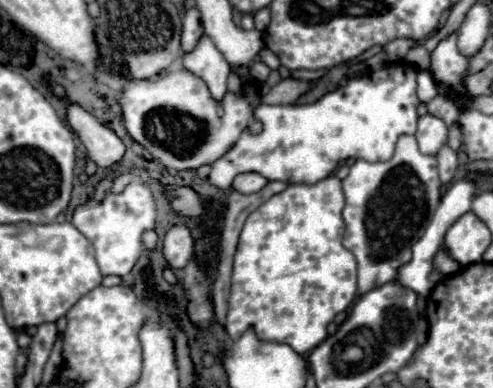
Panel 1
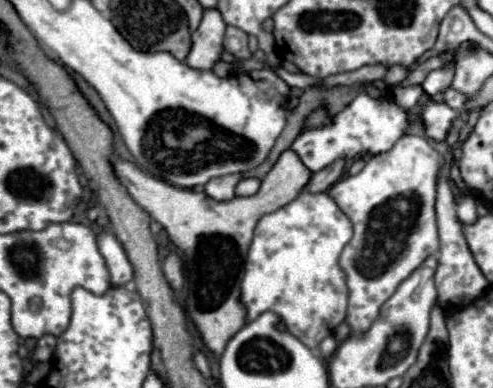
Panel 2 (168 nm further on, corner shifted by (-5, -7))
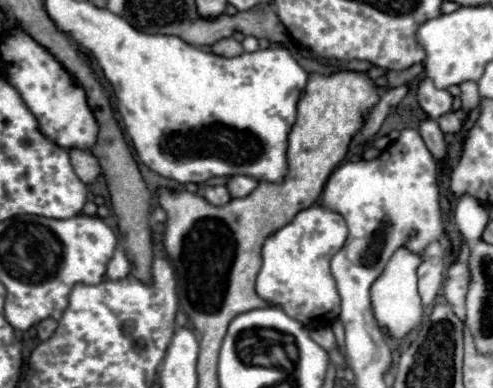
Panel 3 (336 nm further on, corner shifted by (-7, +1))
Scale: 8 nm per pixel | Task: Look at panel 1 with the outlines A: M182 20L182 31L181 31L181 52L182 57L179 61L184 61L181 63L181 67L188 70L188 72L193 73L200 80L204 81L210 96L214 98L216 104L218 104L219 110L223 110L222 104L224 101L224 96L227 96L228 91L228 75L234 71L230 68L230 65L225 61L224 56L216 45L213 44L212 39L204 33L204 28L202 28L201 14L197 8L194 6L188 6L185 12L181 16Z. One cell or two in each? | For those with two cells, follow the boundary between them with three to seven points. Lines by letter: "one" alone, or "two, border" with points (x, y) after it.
A: two, border (205, 34), (189, 52), (182, 54)

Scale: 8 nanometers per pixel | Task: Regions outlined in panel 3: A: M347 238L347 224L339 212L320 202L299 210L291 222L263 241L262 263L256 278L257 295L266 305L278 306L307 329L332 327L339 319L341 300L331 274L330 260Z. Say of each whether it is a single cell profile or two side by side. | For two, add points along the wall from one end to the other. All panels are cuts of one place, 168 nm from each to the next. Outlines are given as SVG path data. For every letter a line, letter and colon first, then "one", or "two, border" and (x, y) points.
A: one

